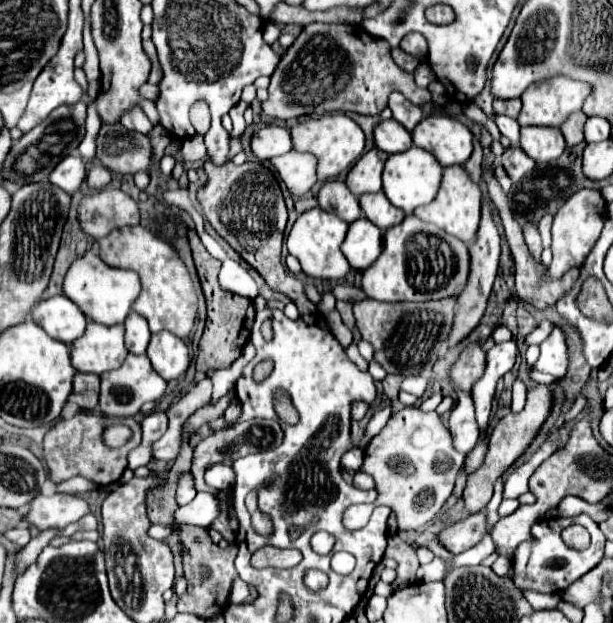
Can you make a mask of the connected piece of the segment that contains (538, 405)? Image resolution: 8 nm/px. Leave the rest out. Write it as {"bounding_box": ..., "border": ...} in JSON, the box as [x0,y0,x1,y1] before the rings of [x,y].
{"bounding_box":[463,385,553,513],"border":[[[537,385],[537,387],[531,387],[527,391],[527,403],[525,403],[523,411],[509,413],[495,425],[495,429],[491,433],[491,439],[489,439],[489,453],[485,457],[485,463],[467,479],[467,487],[463,491],[463,501],[465,501],[467,513],[479,513],[487,507],[487,503],[493,497],[495,481],[527,451],[531,441],[537,437],[539,429],[543,427],[545,419],[549,417],[551,407],[553,407],[553,389],[551,389],[551,385]]]}

